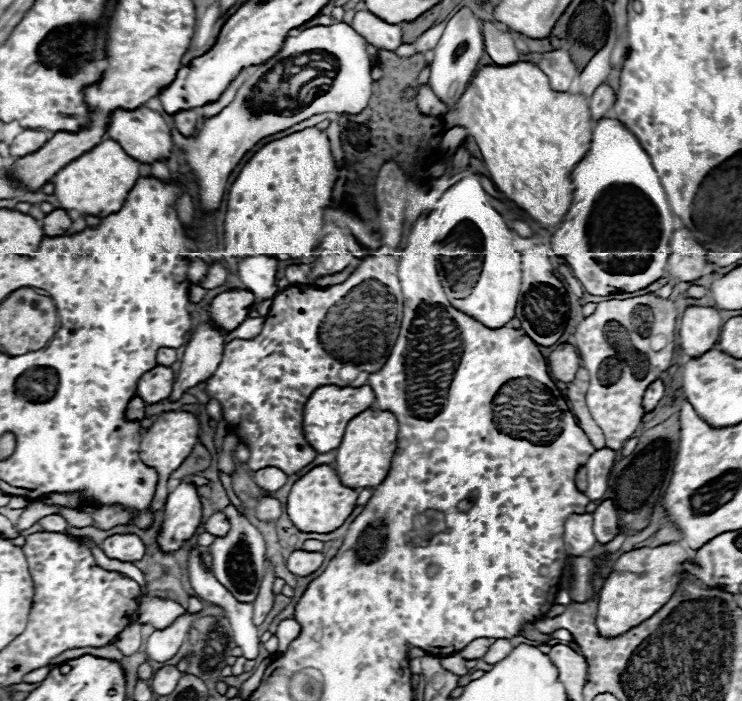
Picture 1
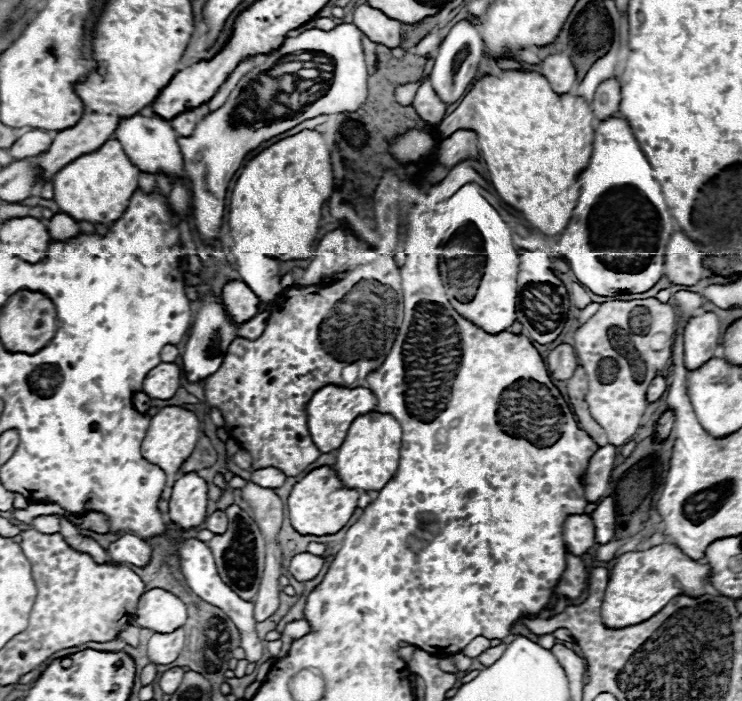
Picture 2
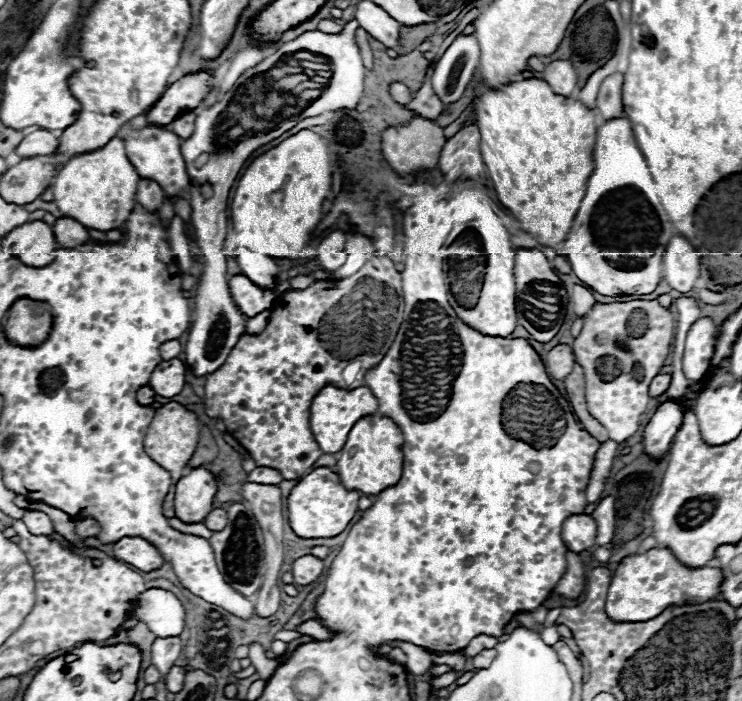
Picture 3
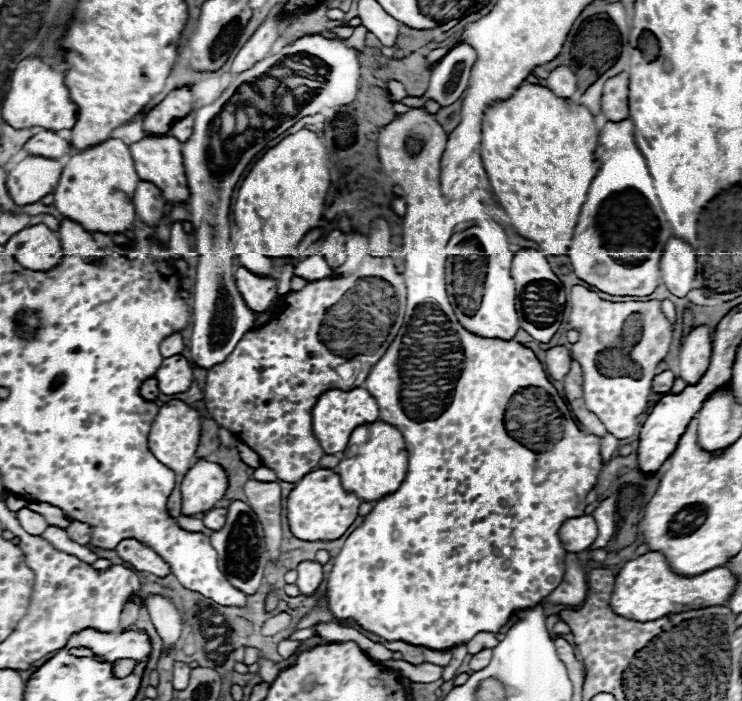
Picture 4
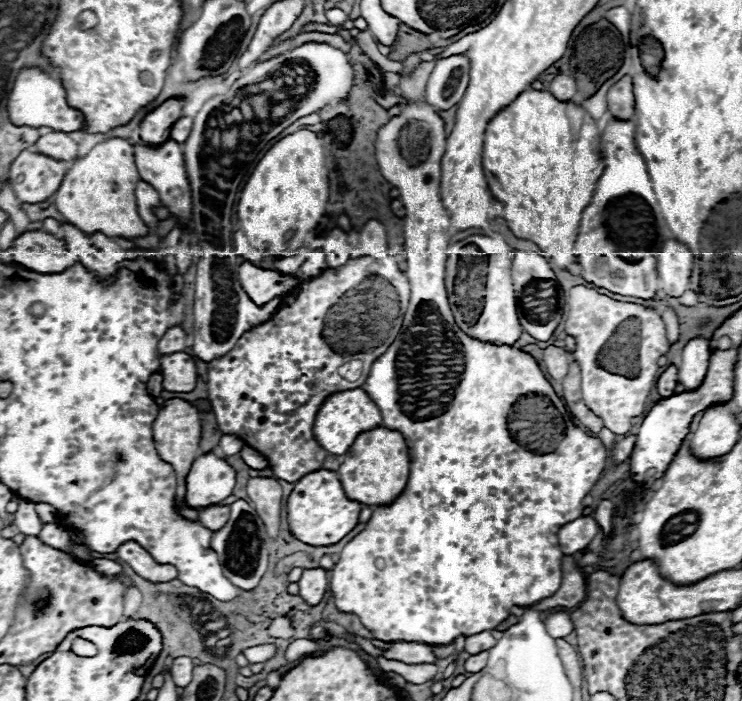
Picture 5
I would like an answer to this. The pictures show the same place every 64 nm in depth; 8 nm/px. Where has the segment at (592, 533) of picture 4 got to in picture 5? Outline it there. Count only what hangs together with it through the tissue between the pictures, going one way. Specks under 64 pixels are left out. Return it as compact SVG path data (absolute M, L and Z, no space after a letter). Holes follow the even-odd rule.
M582 516L582 518L574 520L574 522L568 522L558 532L560 550L566 556L574 554L574 552L580 552L592 542L596 532L598 532L598 526L596 526L592 516Z

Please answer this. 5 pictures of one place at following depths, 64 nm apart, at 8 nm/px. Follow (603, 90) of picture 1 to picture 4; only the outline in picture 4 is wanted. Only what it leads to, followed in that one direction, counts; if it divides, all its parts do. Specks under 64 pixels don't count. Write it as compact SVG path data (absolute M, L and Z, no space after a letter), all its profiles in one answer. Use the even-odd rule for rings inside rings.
M622 72L622 74L610 78L604 84L602 112L612 122L620 122L620 120L626 120L630 116L630 110L628 110L628 80L630 80L628 72Z

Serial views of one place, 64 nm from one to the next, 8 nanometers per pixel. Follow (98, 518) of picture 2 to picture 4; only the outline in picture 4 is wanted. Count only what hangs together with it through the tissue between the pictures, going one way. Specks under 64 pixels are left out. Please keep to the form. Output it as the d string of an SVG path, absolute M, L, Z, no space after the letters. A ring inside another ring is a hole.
M72 522L68 528L66 528L70 540L78 542L80 546L86 546L92 538L92 528L88 524L80 524L80 522Z

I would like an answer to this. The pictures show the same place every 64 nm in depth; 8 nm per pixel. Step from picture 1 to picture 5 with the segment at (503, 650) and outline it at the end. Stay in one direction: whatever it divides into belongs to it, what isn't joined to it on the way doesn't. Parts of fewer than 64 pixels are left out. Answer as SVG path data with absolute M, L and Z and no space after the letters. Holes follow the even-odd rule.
M484 650L484 652L480 652L480 654L474 654L474 656L470 656L470 658L466 660L464 668L466 668L466 672L470 672L470 674L474 674L474 672L480 672L480 670L486 666L486 660L488 660L488 652Z

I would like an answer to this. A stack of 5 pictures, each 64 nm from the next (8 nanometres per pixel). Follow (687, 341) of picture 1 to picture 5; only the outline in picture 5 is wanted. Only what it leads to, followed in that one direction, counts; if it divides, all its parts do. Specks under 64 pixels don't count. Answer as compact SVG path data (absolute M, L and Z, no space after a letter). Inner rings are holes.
M694 338L684 346L682 362L678 368L678 382L688 390L696 390L708 372L708 358L710 358L710 346L704 338Z

